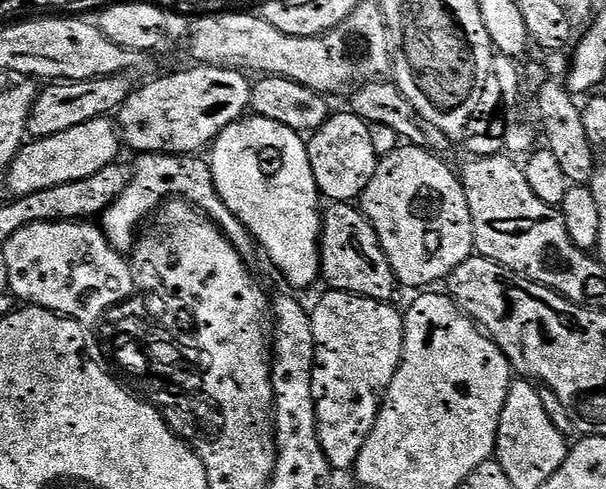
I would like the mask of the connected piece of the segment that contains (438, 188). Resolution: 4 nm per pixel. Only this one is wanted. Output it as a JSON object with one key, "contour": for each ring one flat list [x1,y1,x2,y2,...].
{"contour":[[401,144,390,155,379,158,374,179,370,179,362,198,362,212,382,243,382,251,397,282,416,289,412,291,435,286,432,285,435,281,443,282,458,266,466,263,468,257,473,256,476,248,470,203,466,203,466,191,457,170,452,170,430,150,419,149,416,145]]}

